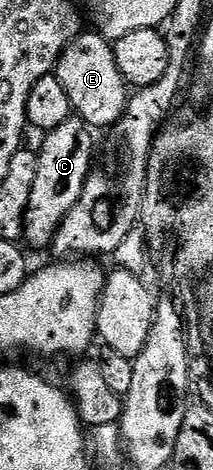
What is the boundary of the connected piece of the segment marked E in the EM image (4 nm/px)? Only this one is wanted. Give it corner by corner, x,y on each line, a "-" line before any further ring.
93,30
82,31
58,60
55,75
59,82
63,82
63,90
67,90
67,98
74,113
80,116
90,129
112,129
121,120
121,115
129,104
131,88
125,83
115,62
113,44
104,36

